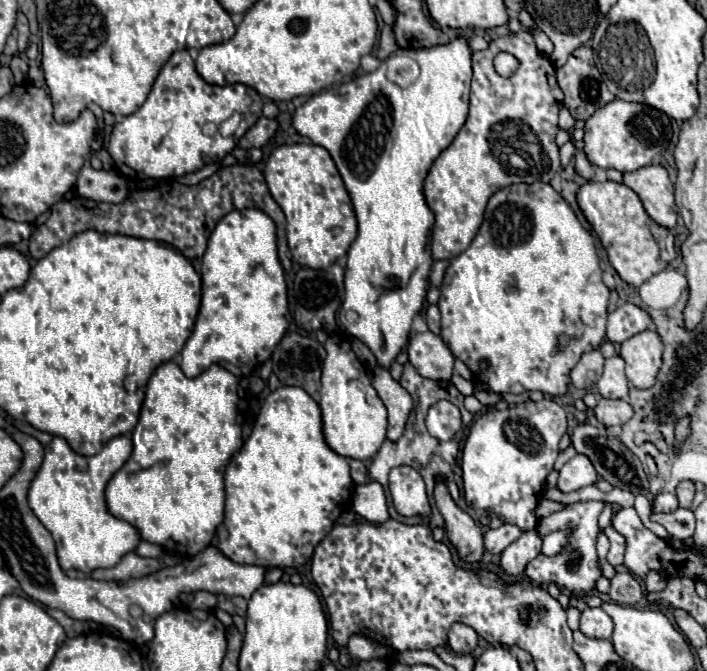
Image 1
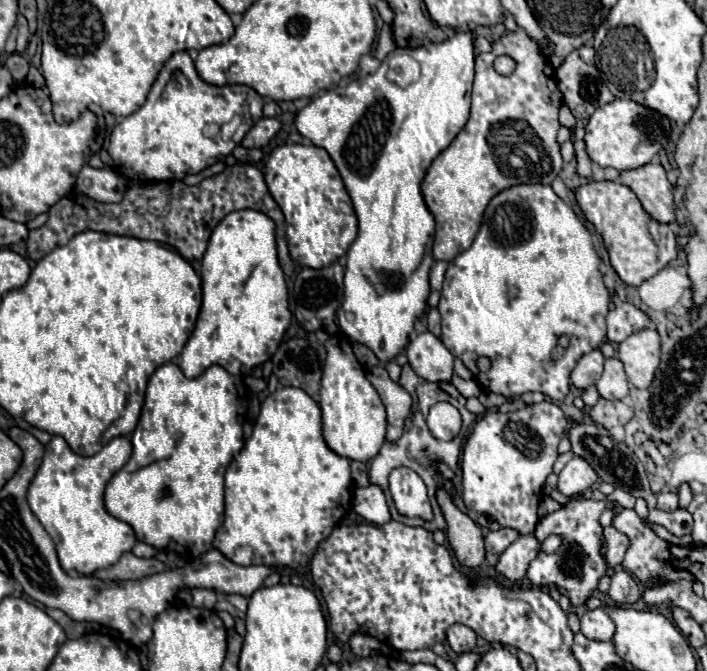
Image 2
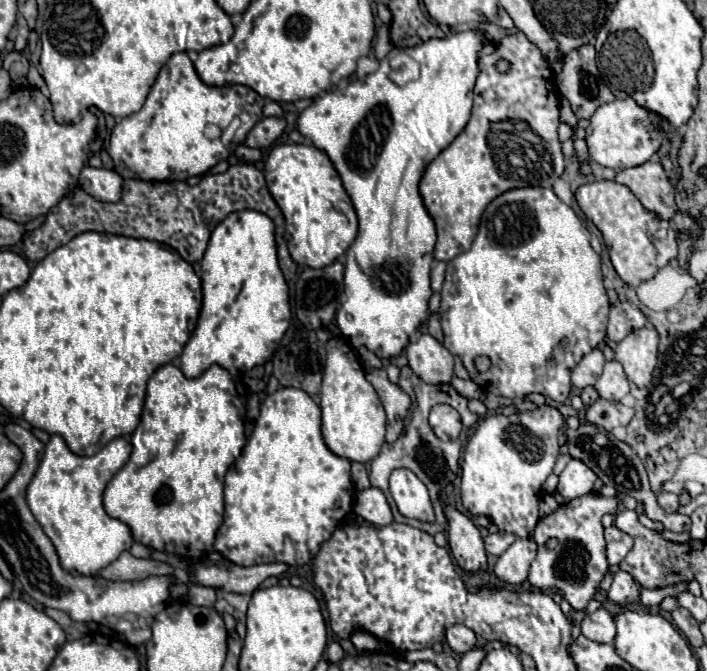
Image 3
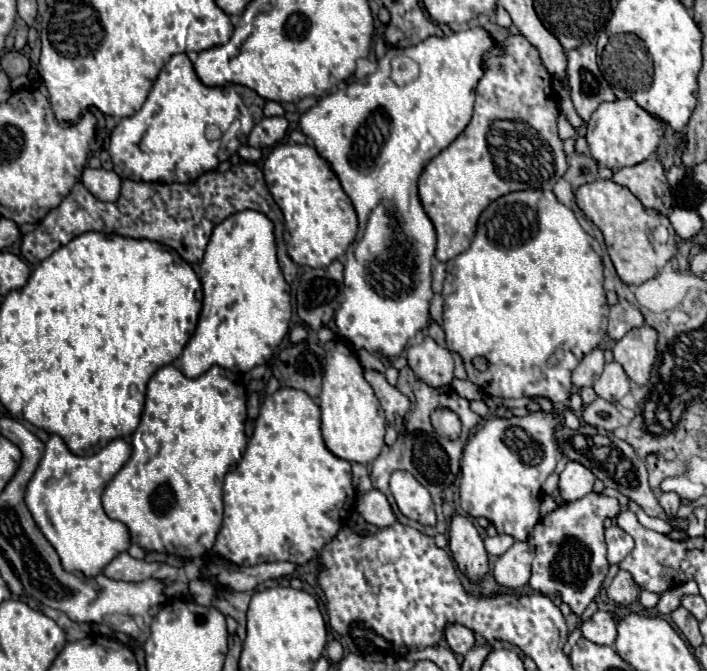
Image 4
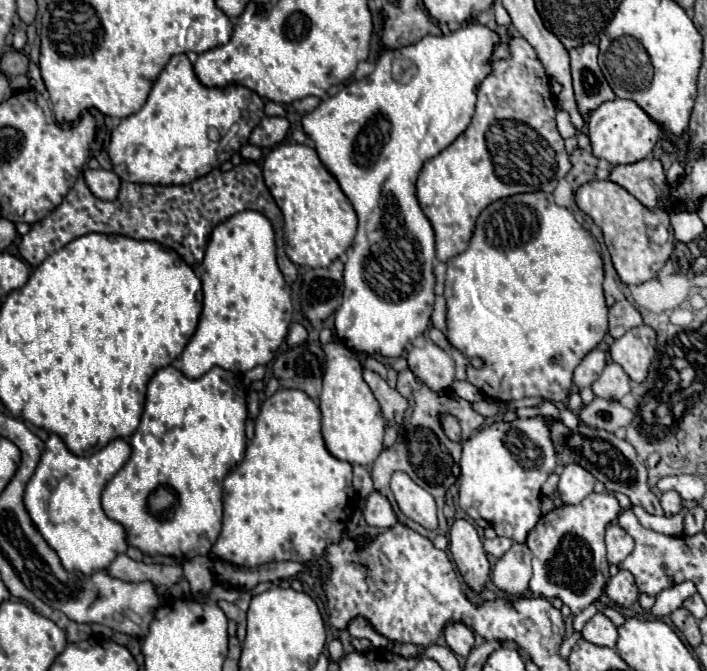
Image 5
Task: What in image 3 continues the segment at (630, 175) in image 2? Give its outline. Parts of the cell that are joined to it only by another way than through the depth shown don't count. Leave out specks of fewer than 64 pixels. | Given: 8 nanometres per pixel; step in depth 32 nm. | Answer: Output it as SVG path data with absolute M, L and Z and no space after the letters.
M646 162L636 168L620 170L616 182L628 186L642 206L654 212L660 220L672 220L676 212L674 188L660 162Z

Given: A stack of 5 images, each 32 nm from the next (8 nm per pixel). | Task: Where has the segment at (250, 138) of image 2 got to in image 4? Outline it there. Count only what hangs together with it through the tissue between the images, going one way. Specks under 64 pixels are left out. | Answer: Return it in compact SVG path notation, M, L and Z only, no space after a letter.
M262 118L252 128L252 132L248 134L248 146L254 146L254 148L270 148L278 140L282 140L286 128L288 128L286 118Z

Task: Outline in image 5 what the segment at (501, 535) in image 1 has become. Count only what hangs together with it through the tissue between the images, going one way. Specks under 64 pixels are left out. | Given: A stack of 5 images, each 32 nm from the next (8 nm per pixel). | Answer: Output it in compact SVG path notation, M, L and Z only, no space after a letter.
M496 536L496 538L492 538L492 540L484 540L484 550L486 550L488 554L500 558L500 556L504 556L504 554L510 550L512 544L514 544L514 540L508 540L508 538L504 538L504 536Z

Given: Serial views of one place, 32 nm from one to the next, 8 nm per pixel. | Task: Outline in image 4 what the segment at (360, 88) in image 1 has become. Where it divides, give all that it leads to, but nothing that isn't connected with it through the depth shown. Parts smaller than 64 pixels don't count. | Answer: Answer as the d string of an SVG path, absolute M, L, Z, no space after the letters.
M470 28L470 30L464 30L464 32L454 32L452 36L442 36L442 38L436 38L436 36L430 36L426 38L424 42L416 44L416 46L410 46L410 48L404 48L402 52L406 56L410 56L412 60L416 60L420 64L420 76L412 82L408 82L406 86L396 86L392 80L390 80L390 58L384 56L380 62L378 62L378 70L374 74L370 74L366 80L356 80L356 82L350 82L346 88L342 90L336 90L334 94L328 94L328 96L322 96L312 108L308 108L302 116L300 116L300 130L302 134L306 134L308 138L314 140L314 146L316 150L330 162L332 170L336 172L336 176L340 178L340 184L344 188L344 192L350 196L352 204L354 204L354 210L358 214L358 222L360 222L360 228L358 228L358 236L354 240L354 244L346 250L346 266L344 266L344 304L338 308L336 312L336 326L340 330L340 336L344 336L346 340L352 340L352 346L358 350L358 348L366 348L368 352L374 352L374 354L382 354L382 356L400 356L402 350L406 348L408 340L416 336L416 332L424 330L430 322L430 300L432 300L432 276L430 276L430 270L432 270L432 260L434 260L434 248L436 248L436 232L434 232L434 226L428 218L428 214L424 212L422 208L422 202L420 202L420 196L418 196L418 178L424 170L424 166L434 158L438 156L470 122L472 118L472 108L474 108L474 88L480 80L480 76L484 74L484 68L482 68L482 58L484 54L488 52L488 48L494 46L494 40L490 38L490 34L484 30L484 28Z

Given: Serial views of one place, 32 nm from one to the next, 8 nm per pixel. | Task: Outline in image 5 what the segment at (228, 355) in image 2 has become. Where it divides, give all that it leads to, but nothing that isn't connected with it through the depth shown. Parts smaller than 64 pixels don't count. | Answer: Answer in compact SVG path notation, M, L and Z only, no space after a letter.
M248 210L218 224L196 274L204 290L204 310L194 336L182 352L184 376L200 378L212 366L244 374L258 364L268 364L292 322L290 286L276 264L270 220Z

